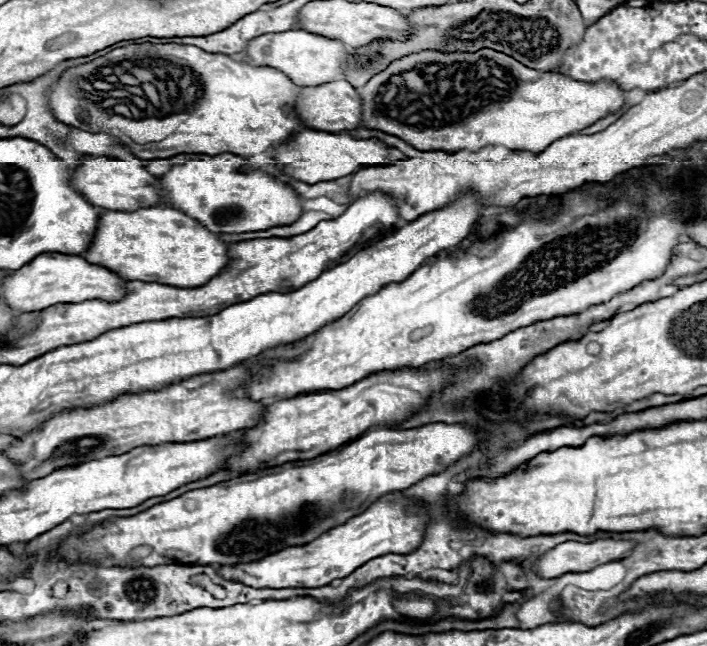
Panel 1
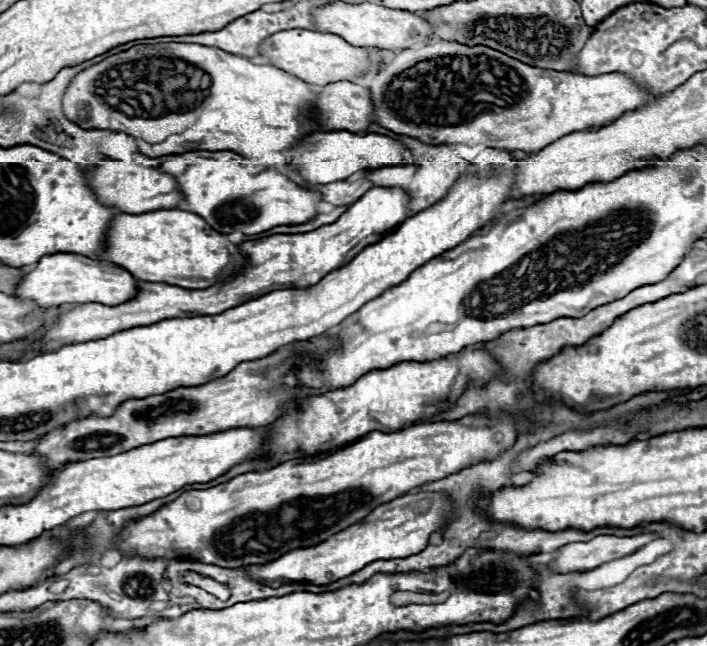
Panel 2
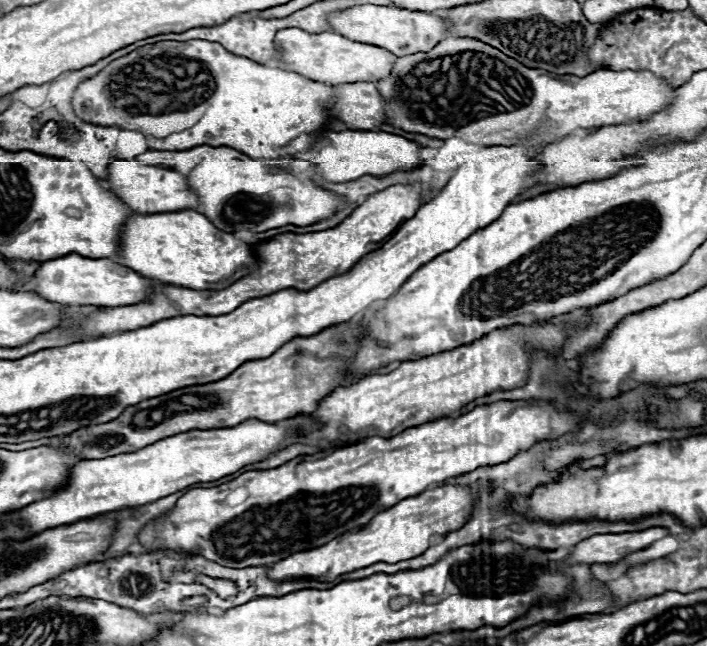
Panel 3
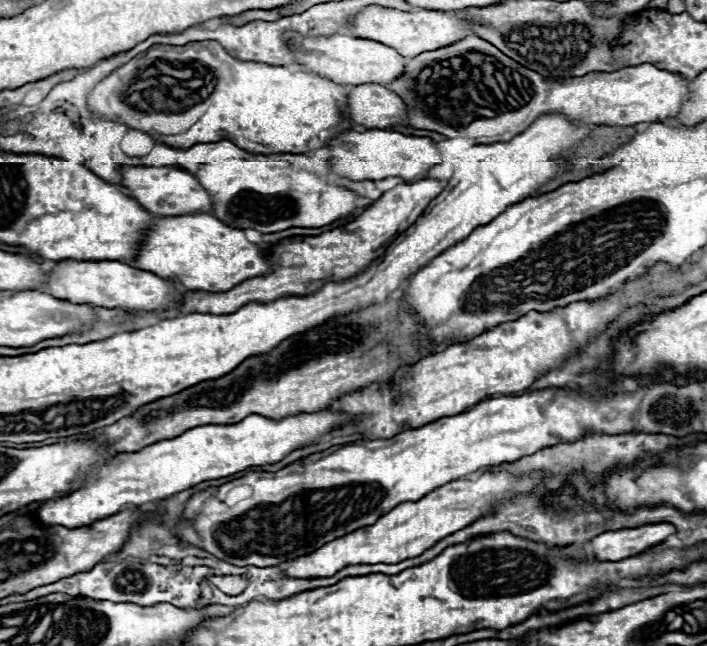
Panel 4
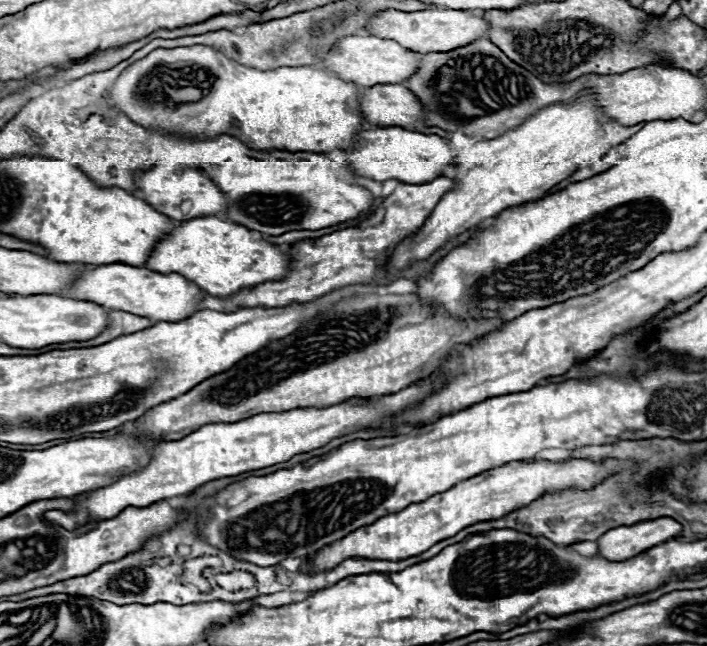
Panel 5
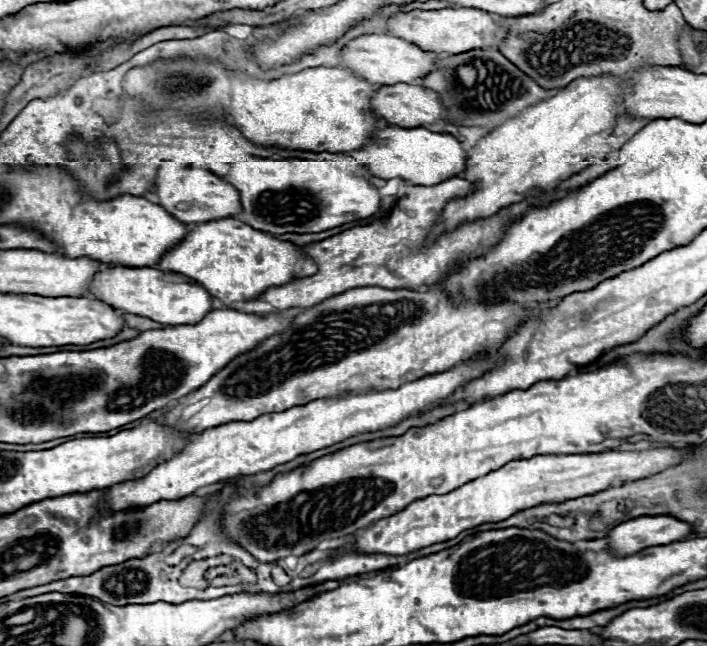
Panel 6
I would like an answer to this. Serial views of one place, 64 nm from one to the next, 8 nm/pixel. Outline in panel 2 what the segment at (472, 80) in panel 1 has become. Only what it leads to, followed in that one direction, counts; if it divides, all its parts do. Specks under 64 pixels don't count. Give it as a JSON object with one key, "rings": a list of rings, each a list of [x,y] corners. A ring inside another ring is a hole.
{"rings":[[[436,42],[430,46],[420,46],[420,48],[408,48],[404,52],[400,52],[384,70],[380,70],[376,76],[368,78],[368,86],[370,86],[370,98],[374,102],[374,124],[380,124],[382,128],[388,128],[396,134],[404,134],[404,136],[412,136],[424,144],[468,144],[468,146],[490,146],[490,148],[502,148],[502,150],[520,150],[526,154],[538,152],[542,148],[546,148],[550,142],[578,132],[578,130],[586,130],[590,126],[602,126],[602,124],[610,124],[614,120],[618,120],[624,112],[628,110],[636,110],[644,104],[648,104],[650,100],[654,100],[656,96],[652,96],[646,90],[640,90],[634,80],[630,80],[624,74],[600,74],[600,76],[578,76],[572,72],[554,72],[554,70],[542,70],[542,68],[534,68],[534,66],[526,66],[520,60],[514,60],[498,50],[490,50],[488,46],[464,46],[464,44],[454,44],[454,42]]]}

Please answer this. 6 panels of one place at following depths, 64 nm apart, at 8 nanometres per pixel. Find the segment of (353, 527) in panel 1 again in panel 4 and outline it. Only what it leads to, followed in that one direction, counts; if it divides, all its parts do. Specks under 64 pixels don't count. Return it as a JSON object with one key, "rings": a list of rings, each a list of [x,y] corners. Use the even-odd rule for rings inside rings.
{"rings":[[[508,472],[498,474],[482,474],[476,480],[454,480],[416,502],[402,502],[392,508],[388,514],[380,516],[372,526],[358,528],[326,546],[314,550],[314,554],[306,554],[302,558],[294,558],[288,562],[288,568],[282,570],[284,576],[290,578],[330,578],[346,566],[354,564],[394,564],[406,558],[416,558],[434,542],[466,528],[470,522],[486,516],[494,510],[498,502],[514,496],[516,492],[528,492],[538,484],[540,474],[530,476],[514,476]]]}

